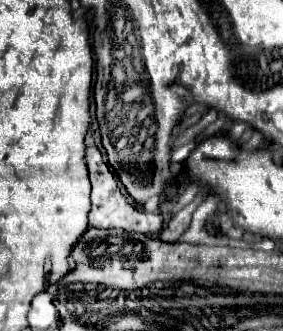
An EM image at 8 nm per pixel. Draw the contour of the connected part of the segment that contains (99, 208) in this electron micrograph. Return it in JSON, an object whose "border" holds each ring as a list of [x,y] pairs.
{"border":[[[87,135],[87,167],[91,175],[91,211],[89,211],[89,227],[103,227],[103,229],[123,229],[143,235],[157,235],[163,229],[163,215],[161,211],[147,211],[143,207],[137,207],[133,201],[129,201],[121,187],[119,179],[115,177],[115,171],[103,161],[101,151],[97,149],[91,135]]]}

